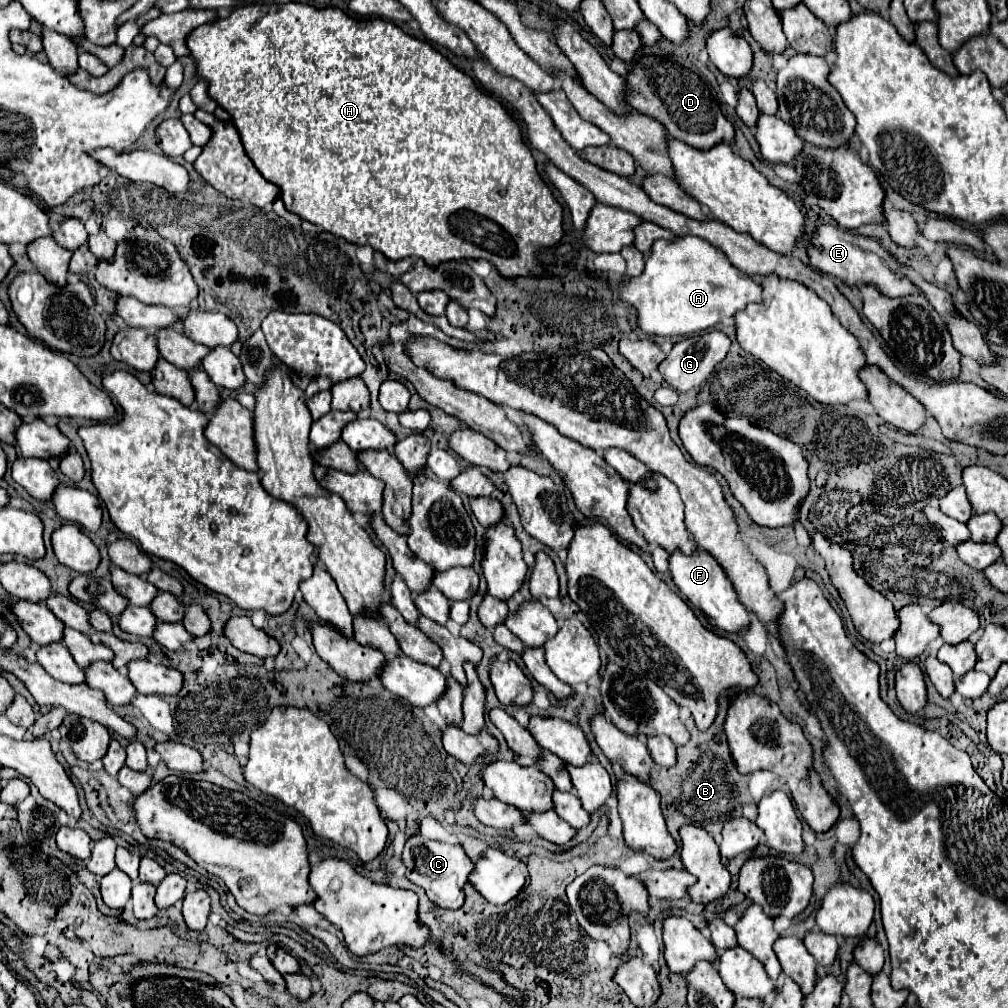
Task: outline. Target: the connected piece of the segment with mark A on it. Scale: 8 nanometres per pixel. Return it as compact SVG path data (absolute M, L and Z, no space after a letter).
M677 237L677 241L659 239L653 243L645 269L637 277L623 279L619 283L619 299L637 311L637 325L643 333L649 335L691 335L705 331L719 323L721 315L733 315L735 311L743 311L749 301L761 301L761 285L757 285L751 277L737 271L727 257L699 237Z

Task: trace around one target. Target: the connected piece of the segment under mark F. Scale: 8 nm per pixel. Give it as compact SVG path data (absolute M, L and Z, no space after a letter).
M679 549L669 553L669 573L677 589L691 601L691 605L699 607L713 625L725 631L741 631L749 625L749 615L743 603L737 599L737 593L733 589L733 583L727 579L725 571L721 571L721 565L703 549L695 549L693 553L683 553Z

